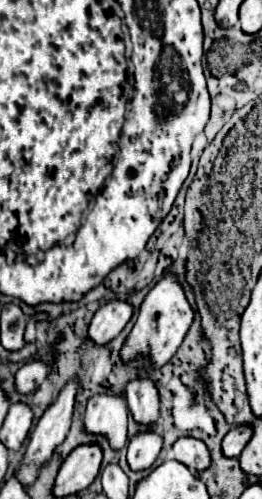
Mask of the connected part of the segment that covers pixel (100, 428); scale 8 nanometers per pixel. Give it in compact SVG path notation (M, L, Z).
M93 396L87 402L83 428L89 434L101 434L113 450L127 446L127 400L125 396Z

